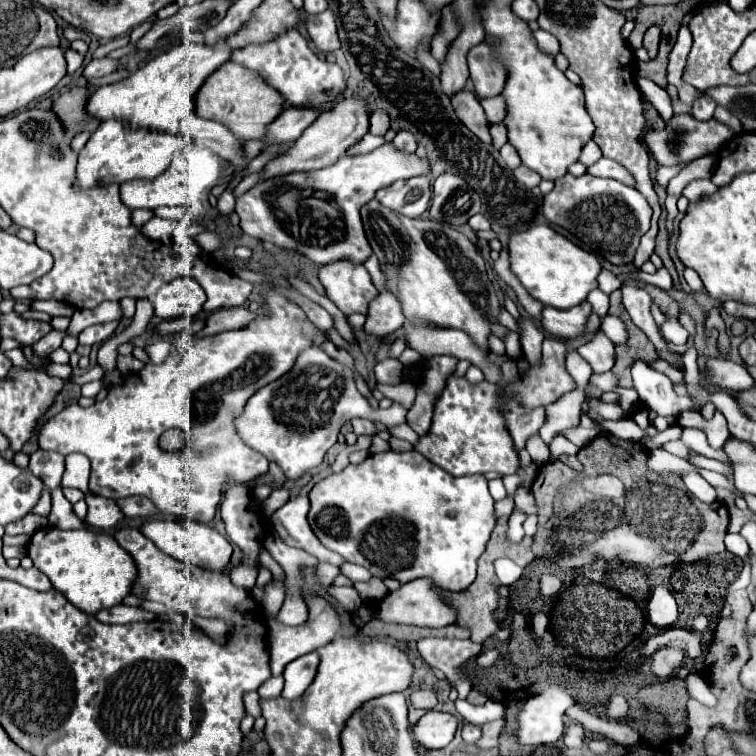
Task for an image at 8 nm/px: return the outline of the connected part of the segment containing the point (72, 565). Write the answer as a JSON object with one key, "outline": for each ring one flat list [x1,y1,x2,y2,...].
{"outline":[[43,527,31,535,27,555,33,565,49,577,53,587,65,593,65,597,87,615,119,605,131,593,137,579,133,557,109,533,95,529,63,531,57,527]]}

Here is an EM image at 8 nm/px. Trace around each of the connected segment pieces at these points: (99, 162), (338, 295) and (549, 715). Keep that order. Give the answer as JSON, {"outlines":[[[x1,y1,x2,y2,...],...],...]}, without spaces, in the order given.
{"outlines":[[[105,121,91,135,85,149,79,153,77,185,85,189,93,185,107,185,113,183,113,177,125,177,115,183,131,181,131,179,155,179,169,167,173,153,191,143,193,143,191,137,153,133,151,129,125,129,121,121]],[[347,261,323,265,319,271,319,281,325,287,327,297,345,315,367,315,369,303,379,295,369,271,363,265,353,265]],[[549,685,545,691,529,695,518,707,519,743,534,747,555,743,563,735,565,709,573,703,573,695,563,685]]]}

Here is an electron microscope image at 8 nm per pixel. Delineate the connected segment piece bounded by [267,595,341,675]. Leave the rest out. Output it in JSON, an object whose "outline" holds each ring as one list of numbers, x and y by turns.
{"outline":[[311,595,311,597,305,597,305,603,307,603,307,609,309,609,309,617,307,617,307,621,303,625,285,627,285,625,275,623,275,621,269,623,267,649,269,649,269,665,271,665,273,675,281,675,285,665,291,663,293,659,305,655,305,653,311,653,311,651,319,649,321,645,327,645,329,641,333,641,333,637,341,629,341,619,339,619,337,611,325,599,321,599,317,595]]}

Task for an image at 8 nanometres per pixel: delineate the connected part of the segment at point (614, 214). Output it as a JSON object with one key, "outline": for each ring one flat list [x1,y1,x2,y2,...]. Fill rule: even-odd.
{"outline":[[563,175,555,181,555,189,545,195,543,215,549,223,583,237,583,247,603,255,609,263,621,267,629,265,639,247,639,239,649,231,651,207,645,197,615,179,601,179,593,175],[641,217,641,221,639,221]]}

